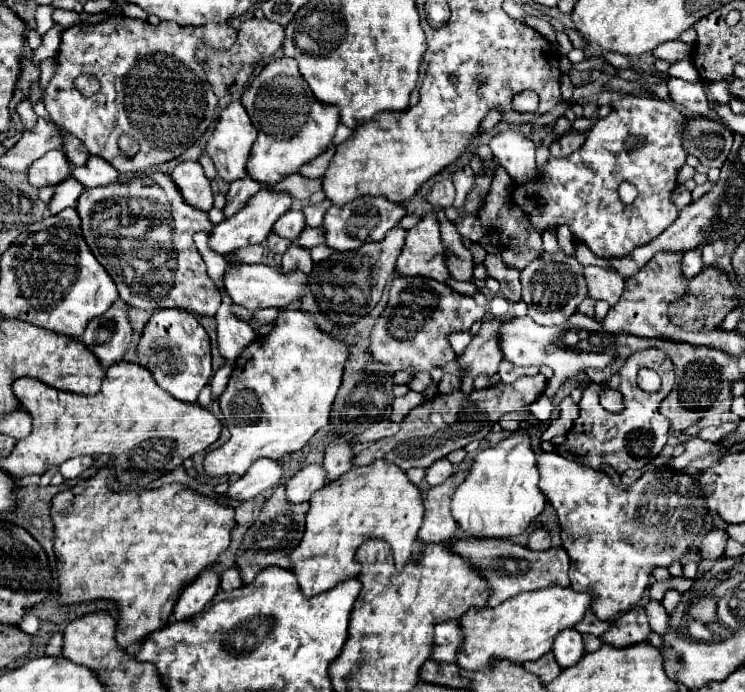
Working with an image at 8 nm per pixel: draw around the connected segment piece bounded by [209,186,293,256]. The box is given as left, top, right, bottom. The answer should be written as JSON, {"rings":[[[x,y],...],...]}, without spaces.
{"rings":[[[261,188],[261,192],[257,192],[255,196],[249,198],[249,202],[231,218],[225,218],[221,224],[217,224],[213,228],[213,232],[209,234],[209,246],[219,252],[219,254],[229,254],[237,248],[243,248],[243,246],[249,246],[249,244],[259,244],[267,238],[267,234],[271,232],[273,224],[277,222],[277,218],[291,210],[291,204],[293,204],[293,198],[289,192],[277,192],[277,190],[271,190],[271,188]]]}

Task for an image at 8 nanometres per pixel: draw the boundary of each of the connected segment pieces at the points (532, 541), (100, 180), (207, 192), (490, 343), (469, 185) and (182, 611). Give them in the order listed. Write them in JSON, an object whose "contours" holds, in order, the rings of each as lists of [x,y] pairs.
{"contours":[[[[539,526],[539,528],[531,534],[527,546],[533,548],[533,550],[545,550],[545,548],[549,548],[549,546],[551,546],[551,532],[549,532],[545,526]]],[[[91,156],[89,164],[73,170],[73,178],[77,178],[81,184],[87,184],[87,188],[109,186],[119,180],[119,172],[107,160],[101,160],[99,156]]],[[[181,162],[171,172],[171,178],[177,184],[185,202],[189,202],[191,206],[195,206],[203,212],[209,212],[213,208],[211,180],[205,176],[199,162]]],[[[485,320],[481,330],[473,336],[471,344],[459,356],[459,364],[473,378],[477,374],[493,376],[497,372],[499,362],[503,360],[503,352],[499,346],[499,328],[501,320]]],[[[469,166],[457,170],[455,176],[453,176],[453,184],[457,188],[457,198],[455,198],[453,206],[461,208],[465,204],[465,200],[467,200],[467,194],[471,194],[471,190],[475,188],[475,174],[473,174],[473,170]]],[[[205,570],[201,572],[201,576],[197,576],[197,582],[189,584],[189,588],[185,588],[181,600],[177,600],[177,608],[173,612],[173,616],[177,620],[187,620],[195,614],[199,614],[211,600],[213,596],[219,592],[219,574],[215,574],[213,570]]]]}

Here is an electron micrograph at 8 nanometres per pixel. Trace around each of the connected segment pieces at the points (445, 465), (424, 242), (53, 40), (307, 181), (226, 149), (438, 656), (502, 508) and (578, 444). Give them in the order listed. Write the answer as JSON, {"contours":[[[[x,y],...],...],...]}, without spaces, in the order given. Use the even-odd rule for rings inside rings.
{"contours":[[[[443,458],[443,460],[439,460],[439,462],[435,462],[435,464],[431,464],[429,468],[427,468],[427,476],[425,476],[425,480],[431,484],[431,486],[437,486],[437,484],[443,484],[447,478],[451,478],[455,474],[455,468],[451,466],[451,462],[447,460],[447,458]]],[[[433,212],[425,214],[415,228],[407,230],[405,246],[397,258],[395,270],[403,276],[419,274],[441,282],[447,282],[451,278],[445,244],[441,240],[441,222]]],[[[55,24],[55,26],[43,36],[43,44],[35,50],[35,54],[33,54],[33,58],[31,58],[37,66],[41,64],[41,60],[45,60],[45,58],[49,58],[49,56],[55,56],[55,52],[59,52],[61,32],[63,32],[63,28],[61,28],[59,24]]],[[[293,174],[293,176],[287,176],[281,184],[275,184],[271,188],[289,188],[289,192],[293,192],[293,198],[309,200],[309,196],[319,192],[321,186],[323,186],[321,178],[305,178],[301,174]]],[[[233,100],[219,116],[219,122],[215,126],[215,132],[213,136],[209,138],[207,142],[207,154],[211,154],[215,166],[217,166],[217,172],[223,180],[227,182],[233,182],[233,180],[239,180],[239,178],[245,178],[249,176],[247,172],[247,160],[251,156],[251,148],[257,140],[257,130],[255,126],[251,124],[243,104],[239,100]]],[[[445,620],[437,624],[435,636],[437,636],[437,648],[433,648],[433,658],[439,662],[457,660],[459,656],[457,652],[461,650],[461,644],[465,642],[459,620]]],[[[513,432],[493,448],[475,456],[467,480],[455,490],[451,510],[459,528],[475,538],[513,538],[519,536],[545,506],[545,496],[539,490],[539,468],[527,432]]],[[[649,348],[643,352],[635,352],[627,358],[627,362],[623,364],[621,372],[615,374],[611,380],[607,380],[607,384],[589,384],[583,392],[583,398],[579,402],[579,418],[575,420],[573,428],[567,434],[567,442],[557,446],[559,450],[567,450],[571,454],[583,456],[587,466],[593,468],[601,468],[601,464],[609,464],[613,466],[615,472],[623,474],[625,470],[643,470],[647,464],[651,464],[657,454],[663,450],[663,446],[667,444],[669,438],[669,420],[665,416],[661,416],[659,412],[659,404],[665,398],[665,394],[671,392],[673,388],[673,366],[671,360],[665,352]],[[639,368],[653,368],[659,376],[661,376],[661,390],[655,394],[647,394],[637,386],[637,372]],[[611,384],[615,384],[615,388],[623,394],[623,404],[625,408],[621,412],[607,412],[601,404],[599,404],[599,394],[601,390],[607,386],[611,388]]]]}

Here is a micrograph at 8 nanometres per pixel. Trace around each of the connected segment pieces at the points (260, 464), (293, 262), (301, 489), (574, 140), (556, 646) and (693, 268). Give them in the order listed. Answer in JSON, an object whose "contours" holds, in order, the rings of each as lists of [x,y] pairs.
{"contours":[[[[259,458],[245,476],[235,480],[227,494],[233,500],[249,500],[265,490],[273,490],[281,484],[283,478],[283,464],[273,458]]],[[[291,244],[287,248],[287,252],[283,254],[283,270],[303,270],[303,272],[311,272],[313,270],[313,260],[309,256],[309,250],[299,246],[299,244]]],[[[305,466],[291,480],[285,482],[287,498],[291,502],[309,502],[311,496],[327,484],[327,472],[323,466]]],[[[569,132],[569,134],[563,134],[559,140],[555,140],[549,150],[551,150],[551,156],[563,158],[563,156],[569,156],[575,150],[579,150],[583,146],[583,142],[585,142],[585,134]]],[[[565,628],[557,634],[557,640],[553,642],[553,654],[555,660],[561,664],[561,668],[569,668],[581,660],[585,654],[585,644],[581,632],[575,628]]],[[[701,248],[687,250],[687,252],[683,254],[683,272],[685,272],[685,276],[693,278],[693,276],[697,276],[697,272],[701,272],[701,268],[703,268]]]]}

